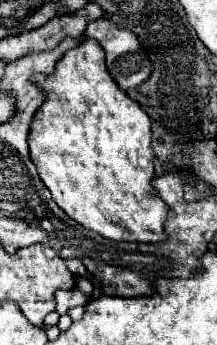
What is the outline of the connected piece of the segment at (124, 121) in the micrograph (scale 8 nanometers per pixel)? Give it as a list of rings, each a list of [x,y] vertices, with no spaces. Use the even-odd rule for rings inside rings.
[[[85,40],[81,42],[77,48],[65,52],[63,60],[57,62],[57,70],[51,76],[37,76],[39,88],[47,94],[47,100],[41,104],[41,108],[37,110],[33,122],[31,122],[31,132],[29,132],[29,152],[31,152],[31,160],[37,166],[39,178],[43,180],[43,184],[49,188],[53,200],[57,202],[57,206],[77,224],[81,224],[87,230],[93,230],[101,236],[105,236],[107,240],[115,240],[115,242],[165,242],[165,220],[167,220],[167,208],[165,202],[153,192],[151,180],[155,178],[155,152],[151,148],[151,120],[149,116],[141,110],[141,106],[135,104],[135,100],[131,100],[117,84],[115,80],[109,76],[107,68],[105,68],[105,52],[103,48],[97,44],[97,40]]]

